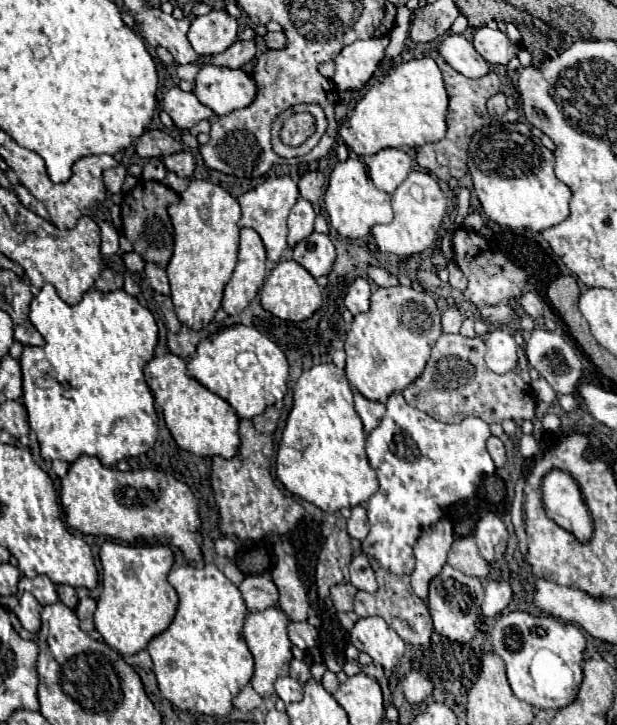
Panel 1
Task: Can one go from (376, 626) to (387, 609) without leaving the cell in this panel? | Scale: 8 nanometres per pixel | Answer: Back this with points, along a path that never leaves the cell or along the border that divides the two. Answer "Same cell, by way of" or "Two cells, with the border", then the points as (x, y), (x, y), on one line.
Two cells, with the border (358, 619), (368, 618), (369, 616), (381, 616), (406, 642), (407, 646)

